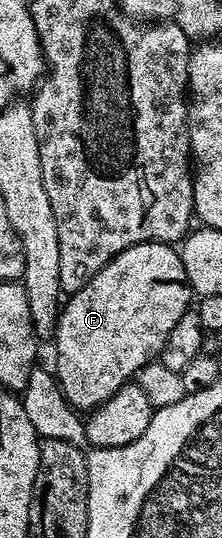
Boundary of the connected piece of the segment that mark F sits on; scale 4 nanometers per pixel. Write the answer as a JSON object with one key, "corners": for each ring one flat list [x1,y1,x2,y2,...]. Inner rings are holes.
{"corners":[[151,240,143,244,133,244,128,250,124,250,116,258,112,258,81,290,73,293,58,313,58,327,54,329,52,337,55,364,53,367,56,369,58,383,61,384,62,393,66,396,66,401,69,402,70,407,75,410,99,408,104,402,108,402,108,398,112,398,112,394,116,394,116,390,131,383,137,377,139,370,151,363,161,353,164,342,168,342,168,334,172,334,172,326,176,326,176,322,180,322,180,318,191,307,190,296,192,297,192,289,188,282,188,274,184,270,181,251,174,244,161,244]]}

